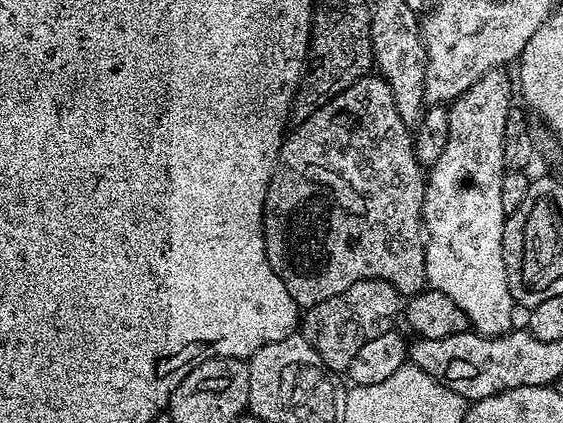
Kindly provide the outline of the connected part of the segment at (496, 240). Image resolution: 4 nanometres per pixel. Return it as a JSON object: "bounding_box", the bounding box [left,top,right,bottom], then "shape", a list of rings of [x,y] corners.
{"bounding_box":[423,69,517,335],"shape":[[[496,69],[485,73],[465,93],[461,93],[447,107],[449,117],[449,141],[441,157],[429,169],[427,188],[423,198],[423,229],[425,232],[426,286],[445,293],[445,297],[457,301],[468,324],[480,335],[505,335],[512,330],[511,318],[517,312],[515,298],[509,289],[509,277],[503,256],[503,225],[505,216],[501,205],[501,181],[505,174],[503,146],[505,145],[505,121],[509,117],[513,100],[513,83],[507,80],[508,72]]]}

